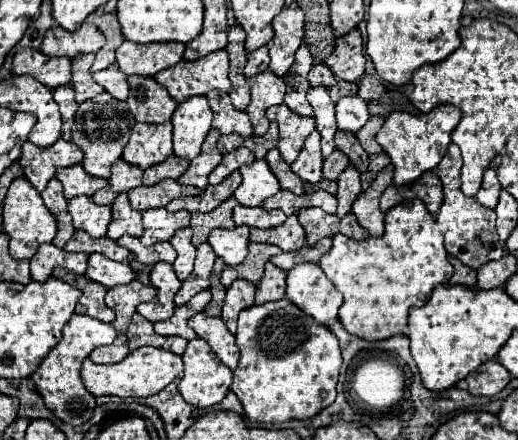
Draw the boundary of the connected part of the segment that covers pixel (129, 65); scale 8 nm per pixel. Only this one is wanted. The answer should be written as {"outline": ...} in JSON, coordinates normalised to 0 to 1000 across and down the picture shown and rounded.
{"outline":[[[237,93],[226,111],[226,148],[241,170],[299,170],[353,134],[357,98],[257,98]]]}

